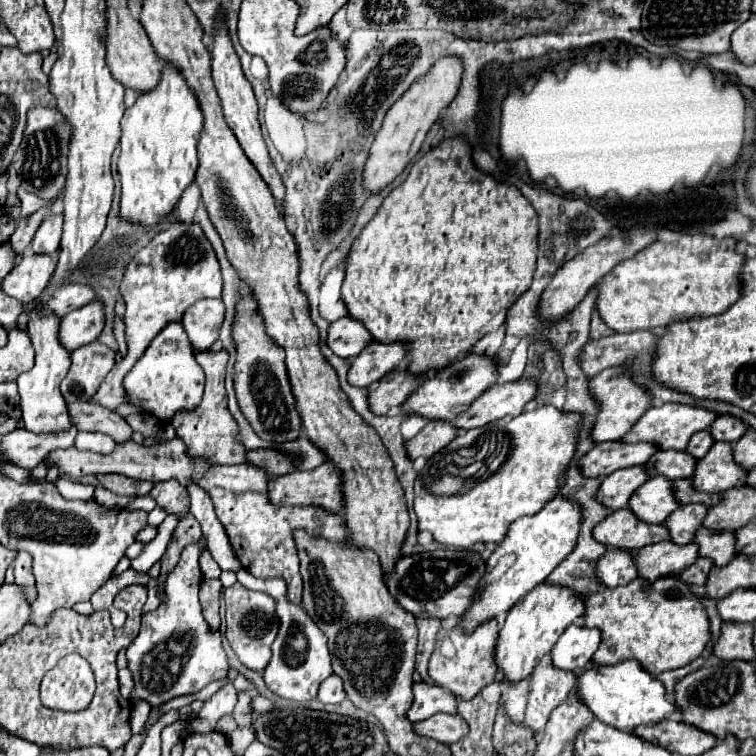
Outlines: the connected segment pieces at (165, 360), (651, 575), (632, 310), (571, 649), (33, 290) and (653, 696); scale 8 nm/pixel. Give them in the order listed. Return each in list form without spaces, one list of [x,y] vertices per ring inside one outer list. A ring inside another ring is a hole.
[[[169,322],[147,346],[143,356],[135,362],[131,372],[125,376],[123,386],[133,404],[141,402],[149,414],[161,422],[169,422],[177,410],[191,410],[197,406],[203,394],[205,374],[195,360],[193,346],[181,326],[181,322]],[[167,416],[167,418],[163,418]]]
[[[671,540],[657,542],[641,548],[635,556],[639,576],[647,582],[655,582],[663,576],[679,576],[681,570],[689,568],[699,558],[697,544],[675,544]]]
[[[703,232],[683,234],[677,242],[653,242],[633,258],[617,264],[601,284],[597,310],[615,332],[665,330],[673,322],[725,312],[741,298],[741,268],[745,254],[735,250],[735,238],[715,238]]]
[[[571,624],[551,650],[553,664],[563,670],[583,670],[591,662],[601,642],[601,632],[597,628],[587,628],[581,624]]]
[[[27,254],[13,266],[13,270],[1,282],[1,286],[9,296],[27,304],[43,294],[53,270],[55,270],[53,256]]]
[[[625,660],[615,666],[587,666],[579,676],[575,690],[597,720],[625,732],[633,732],[637,726],[657,724],[679,710],[675,702],[667,700],[663,682],[649,674],[637,660]]]

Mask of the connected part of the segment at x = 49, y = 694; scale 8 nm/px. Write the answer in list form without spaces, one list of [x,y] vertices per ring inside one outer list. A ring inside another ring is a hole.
[[[79,654],[65,656],[44,676],[40,698],[44,706],[63,711],[85,709],[95,693],[95,680],[89,662]]]

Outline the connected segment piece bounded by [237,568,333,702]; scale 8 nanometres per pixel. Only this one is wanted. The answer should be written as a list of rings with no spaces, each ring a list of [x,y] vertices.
[[[241,568],[237,572],[237,580],[249,590],[259,590],[259,592],[273,596],[277,602],[277,614],[281,618],[281,632],[277,640],[273,642],[273,658],[265,668],[265,684],[269,686],[271,692],[275,692],[277,696],[285,700],[293,700],[293,702],[315,700],[321,682],[333,674],[325,634],[321,634],[317,624],[309,618],[309,614],[305,614],[301,606],[293,606],[291,602],[287,602],[285,582],[281,582],[281,578],[261,580]]]

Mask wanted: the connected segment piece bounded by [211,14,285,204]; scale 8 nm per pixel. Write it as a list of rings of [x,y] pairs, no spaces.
[[[217,14],[215,16],[215,26],[213,26],[213,44],[211,44],[211,70],[213,70],[213,82],[215,82],[215,90],[223,102],[223,114],[225,114],[225,122],[229,124],[229,128],[233,130],[233,134],[237,136],[243,152],[247,154],[247,158],[253,162],[253,166],[257,168],[257,172],[263,176],[263,180],[267,182],[267,186],[271,188],[275,200],[281,204],[283,196],[285,196],[285,188],[283,182],[277,174],[277,170],[273,168],[273,162],[269,158],[265,140],[261,136],[261,128],[259,128],[259,120],[257,120],[257,100],[253,94],[253,88],[249,84],[249,80],[245,78],[241,64],[239,64],[239,56],[231,44],[231,36],[229,36],[229,28],[227,28],[227,18],[225,14]]]

